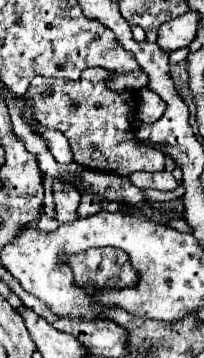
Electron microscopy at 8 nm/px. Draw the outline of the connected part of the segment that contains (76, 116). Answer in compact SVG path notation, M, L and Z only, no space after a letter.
M92 67L84 69L80 79L76 81L36 77L31 81L24 97L34 107L34 117L40 125L44 125L46 129L56 129L68 139L74 161L78 165L84 165L86 169L120 173L124 177L134 171L162 171L164 153L140 141L134 141L136 127L130 125L128 115L136 109L136 93L130 93L130 89L124 93L110 91L110 75L114 73Z

